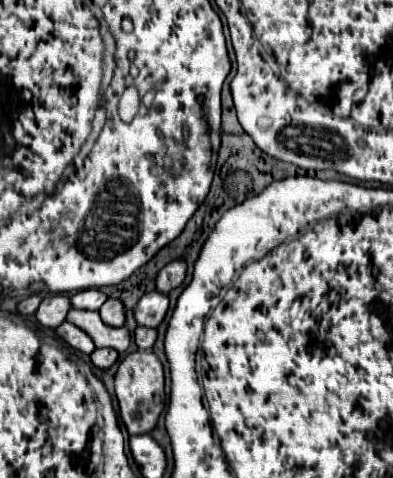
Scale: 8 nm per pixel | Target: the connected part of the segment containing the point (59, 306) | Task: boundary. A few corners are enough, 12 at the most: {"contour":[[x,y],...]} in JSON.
{"contour":[[44,297],[36,311],[42,327],[56,329],[66,321],[70,299]]}

